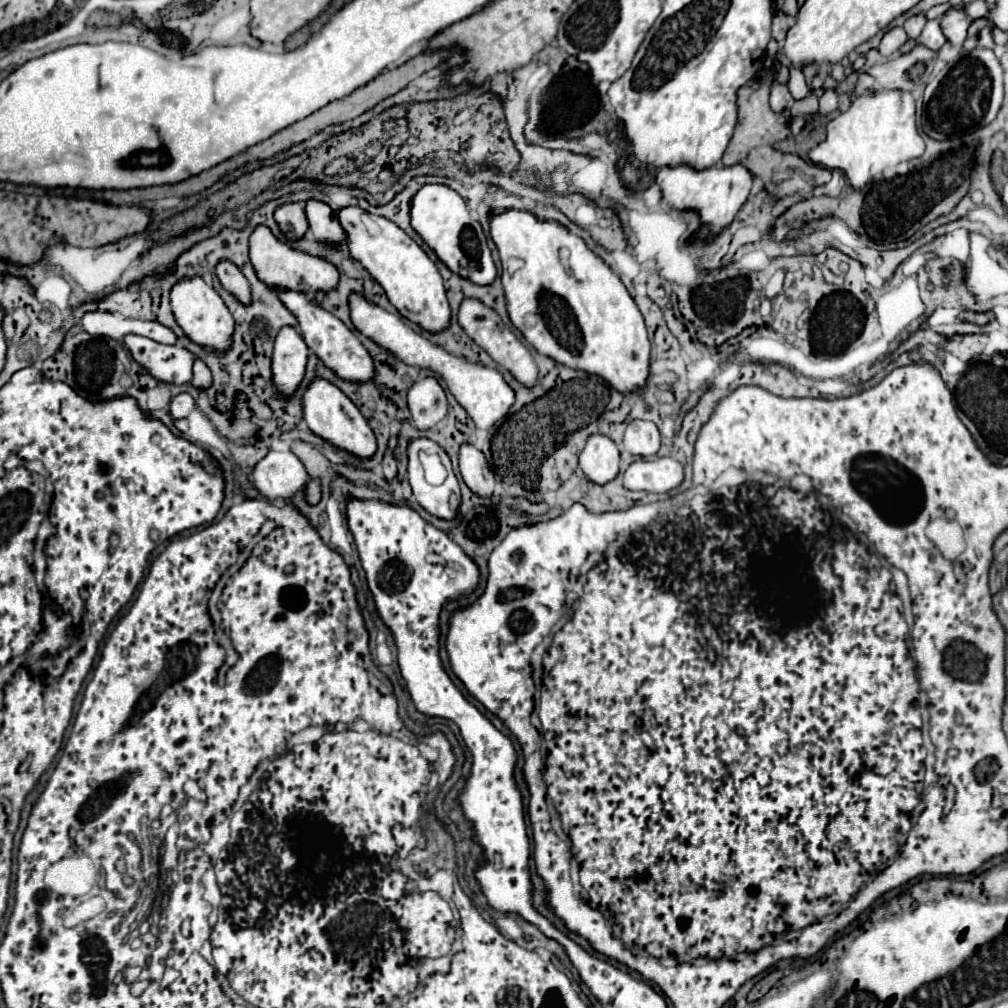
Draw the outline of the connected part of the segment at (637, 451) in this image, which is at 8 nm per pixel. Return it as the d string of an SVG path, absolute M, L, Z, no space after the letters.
M635 419L627 425L625 437L623 437L623 447L631 455L641 455L641 457L651 457L659 451L659 429L651 421Z

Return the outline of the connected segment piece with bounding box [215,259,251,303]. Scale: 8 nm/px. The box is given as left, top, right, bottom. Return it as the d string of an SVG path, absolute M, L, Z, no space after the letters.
M219 261L217 269L215 269L221 285L233 293L241 303L249 303L251 301L251 293L249 293L249 283L245 279L245 275L239 271L239 267L235 267L235 263L231 261Z

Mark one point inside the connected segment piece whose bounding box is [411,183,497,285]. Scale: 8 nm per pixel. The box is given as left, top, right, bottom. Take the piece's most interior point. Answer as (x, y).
(439, 214)

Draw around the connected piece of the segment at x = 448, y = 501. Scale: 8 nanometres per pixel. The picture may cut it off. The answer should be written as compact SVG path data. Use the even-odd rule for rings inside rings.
M419 437L419 439L413 439L409 445L407 445L407 457L409 457L409 463L407 463L407 477L409 477L409 483L411 483L411 489L413 489L413 495L417 499L417 503L429 511L431 515L435 517L441 517L441 519L453 519L455 513L457 513L457 507L461 503L461 493L459 493L459 481L453 473L453 467L451 467L451 461L447 459L447 455L443 453L443 449L427 439L427 437ZM419 451L427 451L427 453L439 453L443 457L443 463L447 465L449 469L449 475L447 475L447 481L443 485L429 485L425 481L425 475L423 475L423 467L419 463Z

